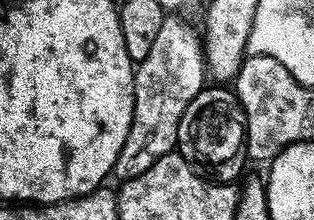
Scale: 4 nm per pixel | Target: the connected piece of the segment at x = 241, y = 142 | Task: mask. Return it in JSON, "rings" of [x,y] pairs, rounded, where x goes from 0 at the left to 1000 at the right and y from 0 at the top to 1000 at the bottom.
{"rings":[[[650,391],[631,414],[624,445],[599,464],[573,536],[561,686],[634,800],[653,800],[659,818],[697,836],[732,836],[745,814],[755,823],[774,795],[780,645],[783,550],[758,445],[729,395]]]}

